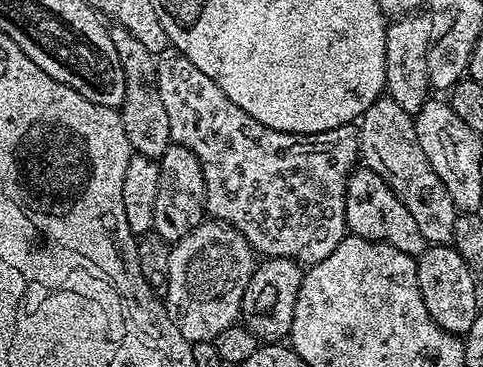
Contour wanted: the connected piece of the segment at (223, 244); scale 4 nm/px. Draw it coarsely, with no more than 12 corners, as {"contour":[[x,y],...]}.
{"contour":[[229,223],[169,249],[163,302],[189,343],[241,317],[258,260]]}

